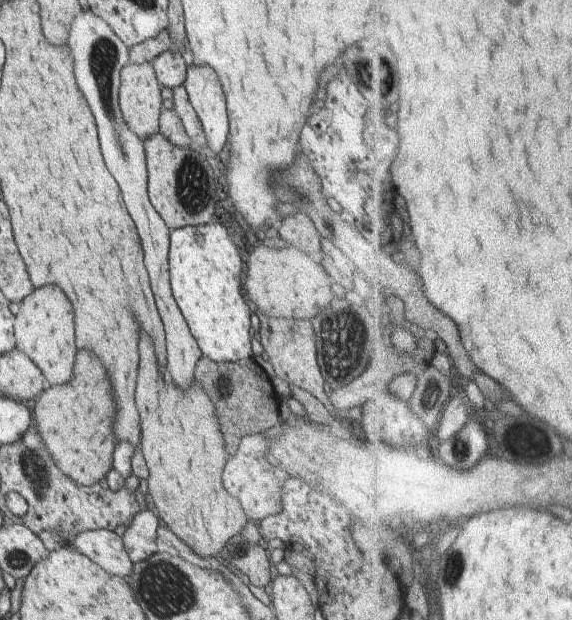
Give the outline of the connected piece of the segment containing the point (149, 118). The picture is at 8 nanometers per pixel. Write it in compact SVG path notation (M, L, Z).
M151 63L126 64L120 70L120 87L118 90L118 103L123 120L130 131L138 139L145 140L160 131L158 120L162 110L161 85L157 82Z

